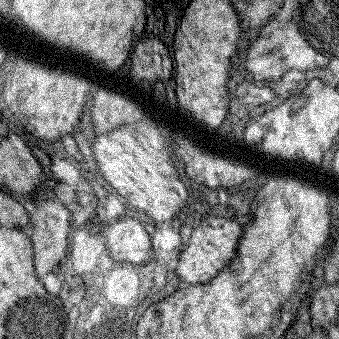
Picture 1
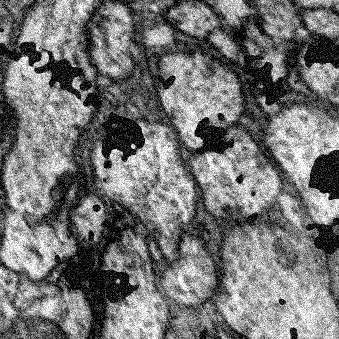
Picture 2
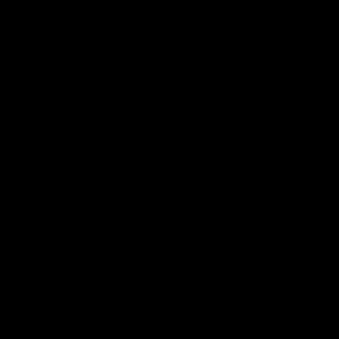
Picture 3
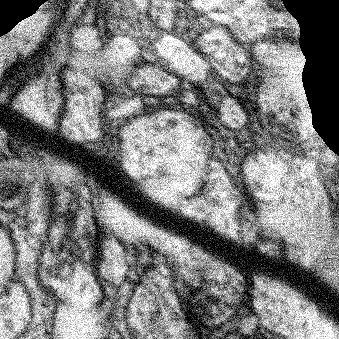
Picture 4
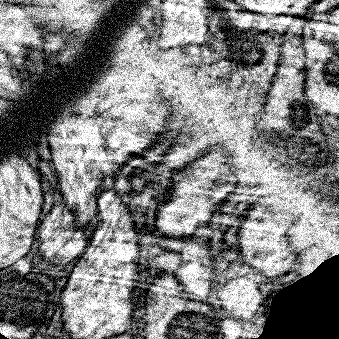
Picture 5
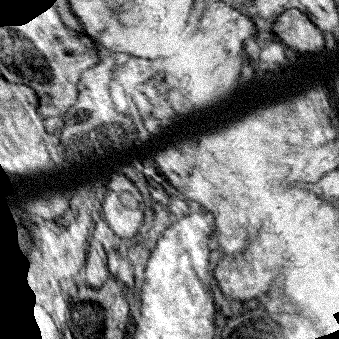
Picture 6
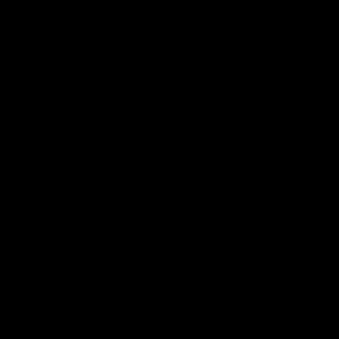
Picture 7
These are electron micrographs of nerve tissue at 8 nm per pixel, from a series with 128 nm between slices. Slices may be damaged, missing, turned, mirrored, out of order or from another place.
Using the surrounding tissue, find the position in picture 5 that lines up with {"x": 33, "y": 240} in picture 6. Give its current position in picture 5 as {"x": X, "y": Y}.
{"x": 256, "y": 287}

